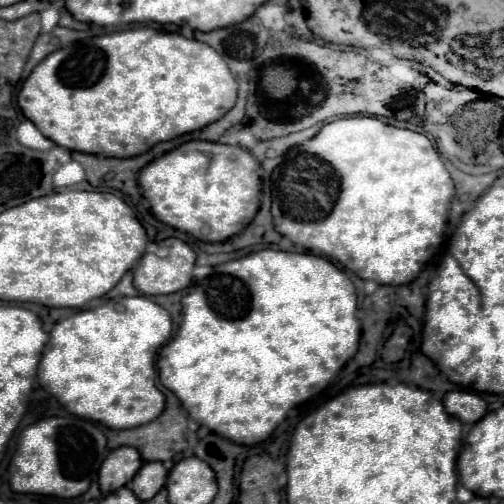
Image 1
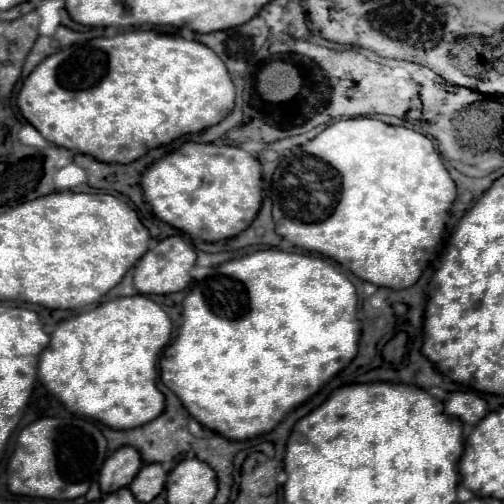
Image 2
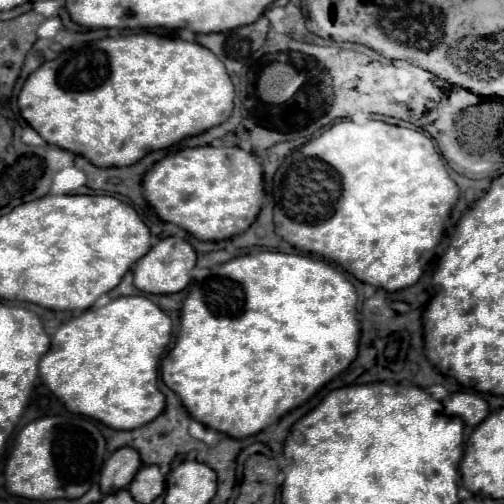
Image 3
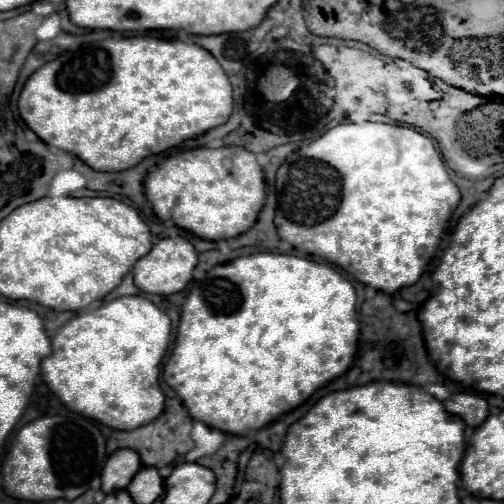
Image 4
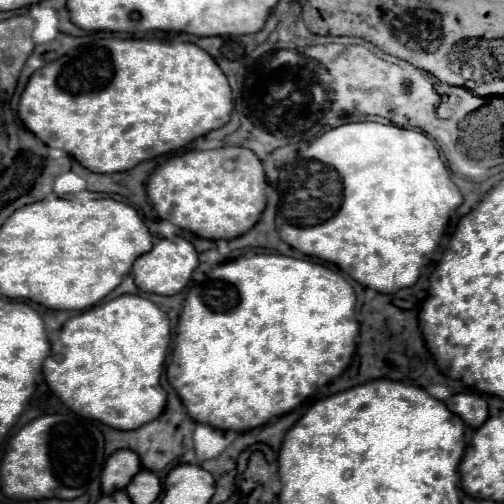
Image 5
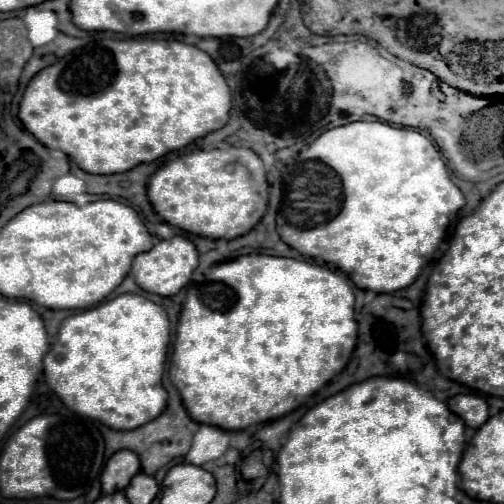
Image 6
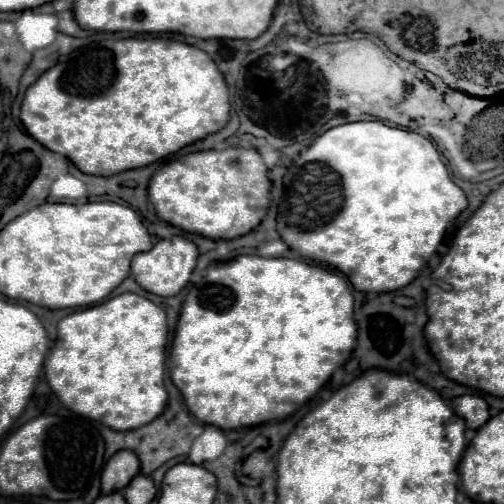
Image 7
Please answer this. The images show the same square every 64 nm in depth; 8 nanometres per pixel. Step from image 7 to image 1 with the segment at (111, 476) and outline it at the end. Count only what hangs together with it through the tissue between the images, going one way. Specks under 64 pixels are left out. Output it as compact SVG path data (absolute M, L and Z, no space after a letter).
M120 446L110 452L110 456L104 460L100 468L100 490L102 494L116 492L116 488L126 486L132 476L140 470L142 458L136 448L132 446Z

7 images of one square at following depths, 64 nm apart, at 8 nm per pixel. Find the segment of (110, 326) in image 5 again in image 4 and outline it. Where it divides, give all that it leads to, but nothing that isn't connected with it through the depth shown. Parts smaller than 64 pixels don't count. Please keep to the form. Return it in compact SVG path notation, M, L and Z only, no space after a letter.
M120 296L96 310L68 320L52 338L52 354L42 360L42 376L50 390L82 416L114 430L134 430L152 422L165 409L165 395L158 384L160 364L170 342L170 318L142 296Z

